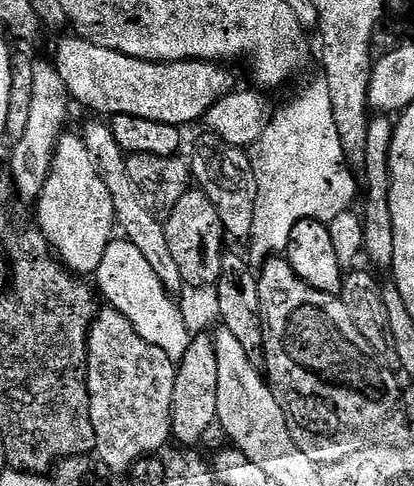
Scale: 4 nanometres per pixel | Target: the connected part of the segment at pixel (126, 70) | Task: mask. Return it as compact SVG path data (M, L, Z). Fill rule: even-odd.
M69 34L58 44L58 49L52 55L52 62L64 81L64 86L70 91L71 101L75 105L83 104L91 108L94 114L102 118L115 116L135 116L144 119L150 117L152 122L160 124L173 124L183 126L193 120L201 121L207 110L218 101L223 100L235 91L234 76L229 72L229 67L218 62L205 60L172 60L159 62L156 60L138 60L135 56L128 56L123 52L116 52L111 48L100 47L90 40L84 40L77 34Z

